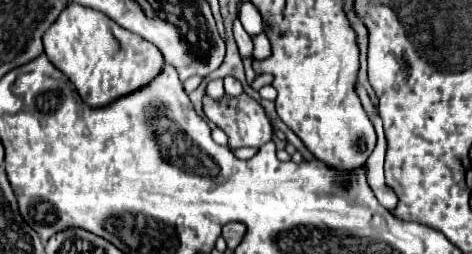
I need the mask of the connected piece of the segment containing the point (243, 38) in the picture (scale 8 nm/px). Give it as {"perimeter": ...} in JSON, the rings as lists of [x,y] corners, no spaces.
{"perimeter":[[[234,26],[234,38],[236,38],[236,44],[238,44],[238,50],[240,50],[240,56],[242,58],[252,58],[252,38],[250,34],[242,32],[242,26]]]}

